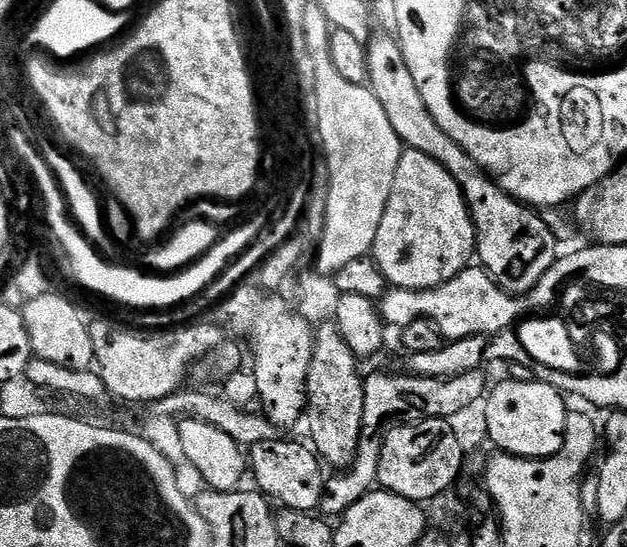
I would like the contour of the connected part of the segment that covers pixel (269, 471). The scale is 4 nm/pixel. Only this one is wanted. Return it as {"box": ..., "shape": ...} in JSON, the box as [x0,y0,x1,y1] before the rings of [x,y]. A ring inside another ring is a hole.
{"box":[247,436,327,514],"shape":[[[279,436],[275,440],[267,440],[255,444],[248,451],[247,466],[251,471],[251,478],[254,478],[256,489],[264,494],[266,498],[274,503],[280,504],[287,510],[298,510],[304,514],[316,511],[321,504],[321,497],[327,493],[327,474],[323,469],[323,463],[316,453],[308,445],[301,442],[288,442],[288,437]]]}

